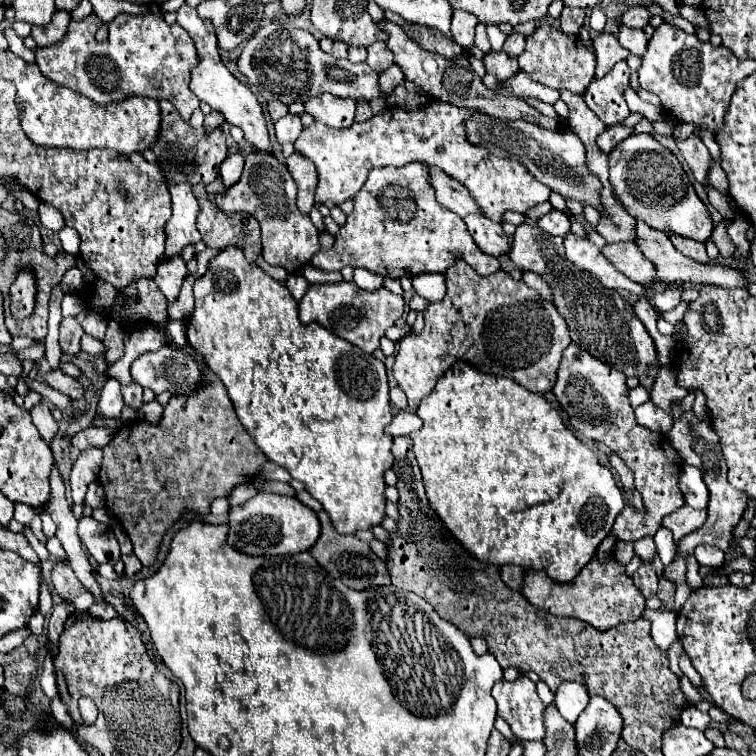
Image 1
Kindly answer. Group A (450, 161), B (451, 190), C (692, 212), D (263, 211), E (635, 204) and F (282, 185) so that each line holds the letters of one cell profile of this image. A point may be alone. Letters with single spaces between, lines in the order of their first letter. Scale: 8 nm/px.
A
B
C E
D F

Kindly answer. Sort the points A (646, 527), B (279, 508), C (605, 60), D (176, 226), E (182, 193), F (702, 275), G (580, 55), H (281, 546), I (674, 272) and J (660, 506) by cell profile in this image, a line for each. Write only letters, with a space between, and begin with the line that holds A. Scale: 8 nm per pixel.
A J
B H
C
D E
F I
G

